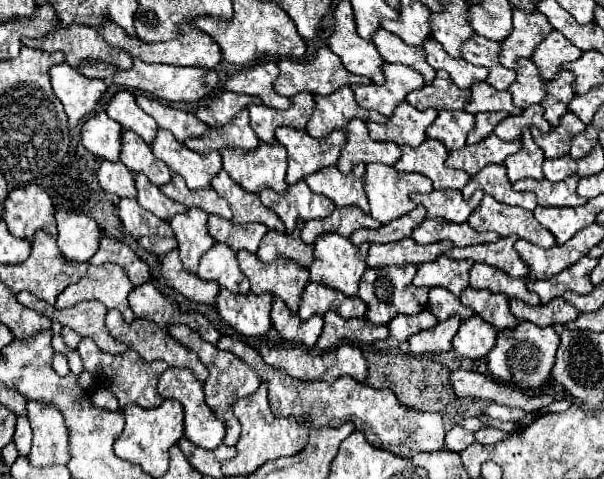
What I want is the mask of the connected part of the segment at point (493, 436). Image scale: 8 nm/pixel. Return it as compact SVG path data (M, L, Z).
M484 427L480 431L474 433L474 439L482 445L490 445L490 443L498 443L502 439L506 439L510 433L502 433L500 429L492 429L492 427Z

